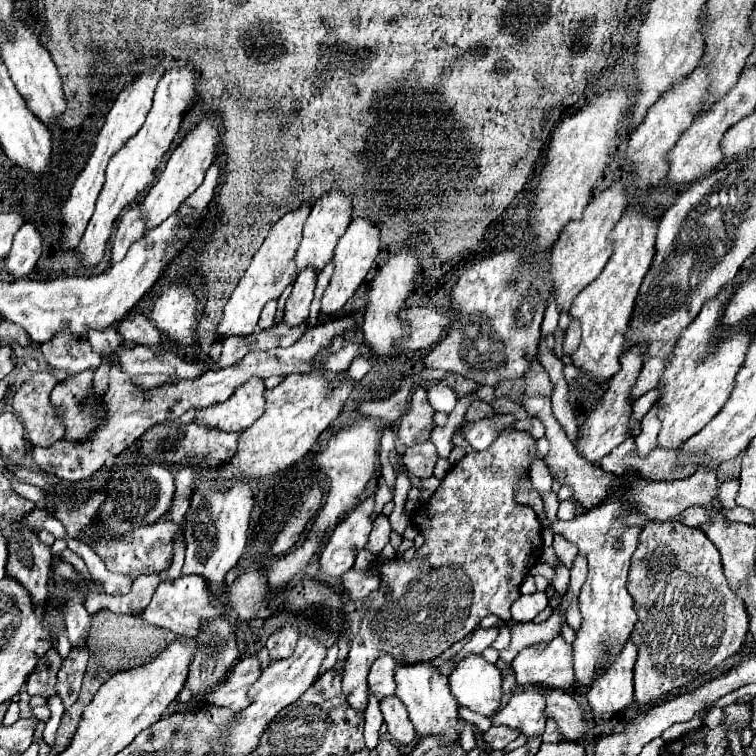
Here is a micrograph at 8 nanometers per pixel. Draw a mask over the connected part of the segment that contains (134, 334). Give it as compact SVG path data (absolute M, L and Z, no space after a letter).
M129 312L117 326L117 330L121 332L121 336L127 342L137 342L139 346L149 346L153 350L159 350L159 342L161 342L161 334L155 326L153 320L149 320L145 314L137 314L137 312Z

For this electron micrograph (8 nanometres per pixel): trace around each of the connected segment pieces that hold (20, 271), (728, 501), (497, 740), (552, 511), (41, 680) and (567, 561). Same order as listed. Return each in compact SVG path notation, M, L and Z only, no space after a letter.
M23 224L13 238L13 246L5 258L5 268L11 280L29 276L43 252L43 240L33 224Z
M735 478L725 480L725 482L719 486L717 502L719 502L723 508L735 508L735 494L737 494L737 488L739 488L739 480L735 480Z
M491 726L485 734L483 740L489 744L491 750L503 750L509 742L513 742L519 734L515 730L509 730L507 726Z
M551 490L551 492L547 492L547 494L543 496L543 508L545 508L547 518L549 518L551 522L555 522L555 520L557 520L557 508L559 508L559 500L557 500L557 496L555 496L555 492L553 492L553 490Z
M51 648L37 664L35 672L27 680L27 694L29 696L43 696L51 698L57 696L55 682L57 682L57 672L61 668L61 656L57 654L55 648Z
M555 536L553 540L553 550L555 550L555 556L569 568L573 564L573 558L577 556L577 546L573 546L573 542L565 540L563 536Z

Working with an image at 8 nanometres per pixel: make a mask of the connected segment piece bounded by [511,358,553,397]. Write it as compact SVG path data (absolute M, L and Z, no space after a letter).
M537 358L533 360L531 370L529 370L521 380L517 380L517 382L511 384L511 390L513 390L517 396L542 395L551 397L553 393L548 374L545 372L544 367L539 364Z

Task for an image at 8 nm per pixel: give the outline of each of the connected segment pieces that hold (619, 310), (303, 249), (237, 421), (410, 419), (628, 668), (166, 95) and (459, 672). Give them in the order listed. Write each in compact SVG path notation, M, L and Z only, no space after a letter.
M629 208L609 238L613 242L609 262L603 272L573 300L569 310L571 318L581 322L581 342L571 354L573 366L583 370L583 376L599 386L609 382L619 370L619 356L625 352L625 332L631 320L633 302L653 260L657 226L659 220L649 218L637 208Z
M329 192L325 194L321 200L317 200L315 208L311 210L305 226L303 226L303 240L297 248L295 254L295 264L297 264L297 274L293 276L293 280L305 270L305 268L313 268L317 274L323 272L323 268L327 266L327 262L333 258L333 250L337 246L337 238L341 238L341 234L345 234L347 226L351 220L351 198L341 194L341 192Z
M251 378L247 384L243 384L231 394L229 402L197 410L193 422L209 430L241 432L245 430L245 426L251 426L265 412L263 392L263 382L259 378Z
M417 386L411 392L409 410L399 420L399 430L397 430L399 444L403 448L407 448L407 446L413 446L413 442L423 442L423 428L435 426L433 414L435 414L435 410L427 398L427 386Z
M631 640L625 642L623 652L617 656L605 674L599 674L587 692L589 706L595 716L621 712L629 702L633 702L633 666L637 658L637 648Z
M175 62L175 66L159 80L159 84L155 88L153 108L147 114L147 120L145 120L143 128L125 144L125 148L121 148L109 160L107 180L105 180L105 186L99 194L95 214L87 224L87 230L81 238L81 244L75 248L77 256L79 256L79 262L85 268L93 268L103 260L105 246L107 246L107 240L111 236L115 220L119 218L123 208L137 202L137 198L143 196L149 190L149 186L153 184L155 172L157 172L165 152L171 148L171 142L173 142L173 138L179 130L179 124L181 124L181 118L183 118L185 110L189 108L189 104L193 100L193 94L195 94L195 72L187 64Z
M467 656L449 676L449 686L459 706L473 712L491 718L501 708L501 672L481 656Z

